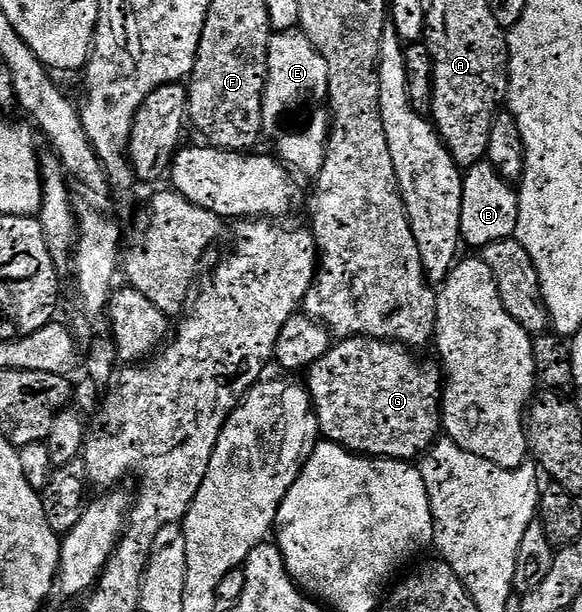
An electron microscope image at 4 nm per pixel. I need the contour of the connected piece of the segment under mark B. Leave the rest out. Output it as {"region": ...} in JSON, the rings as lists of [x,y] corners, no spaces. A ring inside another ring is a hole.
{"region":[[[484,161],[474,163],[466,168],[463,175],[463,192],[461,193],[461,229],[462,242],[476,249],[493,245],[502,239],[512,238],[517,229],[519,197],[516,188],[504,179],[491,164]]]}

